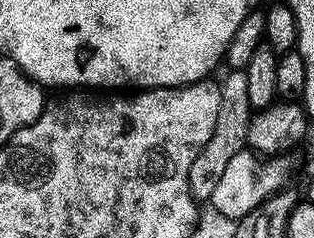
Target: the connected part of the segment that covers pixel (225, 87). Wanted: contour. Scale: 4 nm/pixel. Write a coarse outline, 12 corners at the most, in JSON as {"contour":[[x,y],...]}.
{"contour":[[245,71],[221,81],[212,142],[192,162],[190,192],[213,201],[246,147],[255,111]]}

